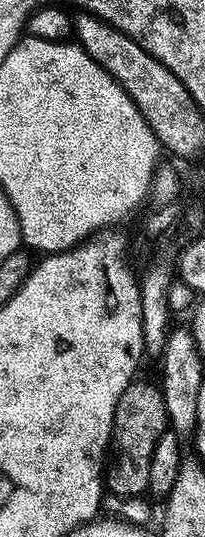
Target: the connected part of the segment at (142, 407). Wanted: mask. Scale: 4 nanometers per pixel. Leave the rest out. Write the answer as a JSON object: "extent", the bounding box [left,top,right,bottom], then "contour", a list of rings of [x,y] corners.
{"extent":[108,382,170,496],"contour":[[[135,382],[124,390],[124,394],[118,403],[118,409],[114,415],[114,434],[112,437],[113,447],[118,447],[118,452],[122,455],[122,460],[130,468],[122,468],[114,476],[114,481],[109,481],[108,488],[116,496],[142,496],[150,487],[150,463],[152,456],[158,445],[158,440],[168,431],[170,423],[169,414],[166,413],[166,402],[162,397],[162,389],[157,383],[141,384]]]}

